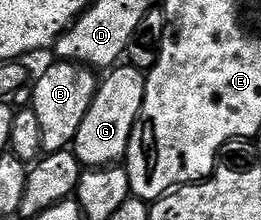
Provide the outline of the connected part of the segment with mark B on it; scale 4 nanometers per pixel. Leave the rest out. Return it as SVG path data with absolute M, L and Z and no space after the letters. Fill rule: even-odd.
M52 61L37 79L35 76L30 87L30 109L38 117L38 125L42 125L45 152L67 151L75 144L78 128L82 126L86 113L90 113L90 105L96 96L97 86L98 75L93 68L71 61Z

